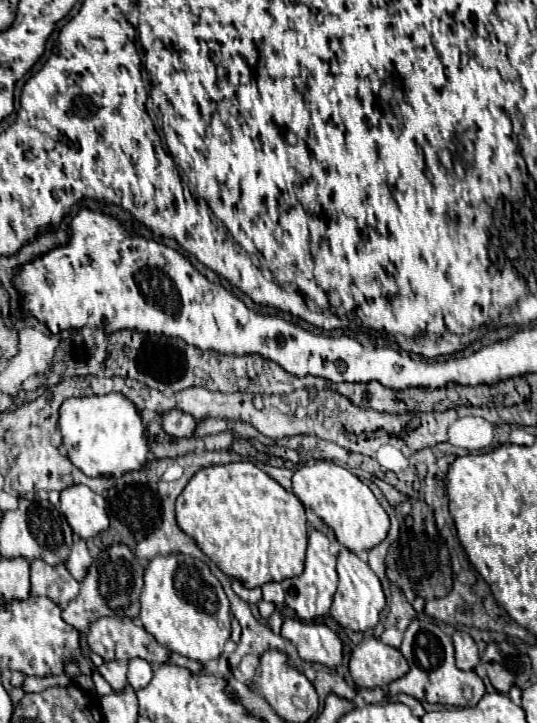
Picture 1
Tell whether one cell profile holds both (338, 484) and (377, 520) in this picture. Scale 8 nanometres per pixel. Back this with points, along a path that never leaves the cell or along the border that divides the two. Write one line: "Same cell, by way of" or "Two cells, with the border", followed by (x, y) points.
Same cell, by way of (343, 502), (371, 529)

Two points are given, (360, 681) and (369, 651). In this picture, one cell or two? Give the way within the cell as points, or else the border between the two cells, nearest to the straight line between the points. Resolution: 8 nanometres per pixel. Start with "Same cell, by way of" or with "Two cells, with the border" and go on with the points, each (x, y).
Same cell, by way of (362, 665)

